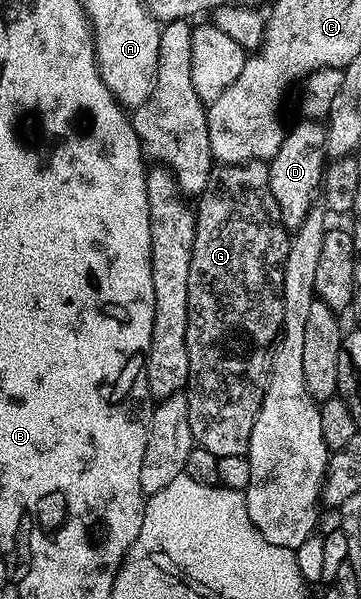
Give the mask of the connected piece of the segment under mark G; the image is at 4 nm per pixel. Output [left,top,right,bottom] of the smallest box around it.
[185,160,291,458]

